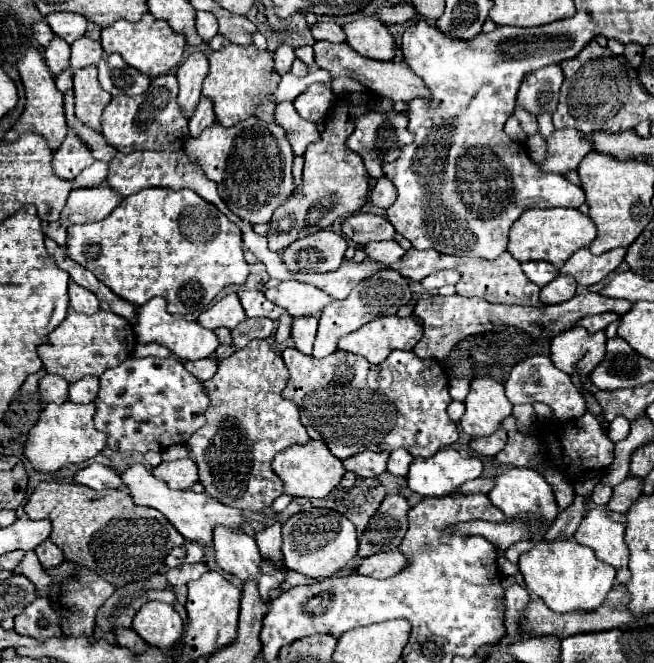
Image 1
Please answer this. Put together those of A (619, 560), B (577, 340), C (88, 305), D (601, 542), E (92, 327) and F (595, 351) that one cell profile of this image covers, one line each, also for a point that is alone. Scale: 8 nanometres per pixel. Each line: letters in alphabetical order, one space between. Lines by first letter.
A D
B F
C
E

